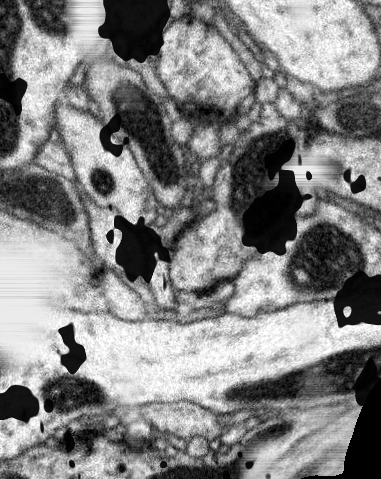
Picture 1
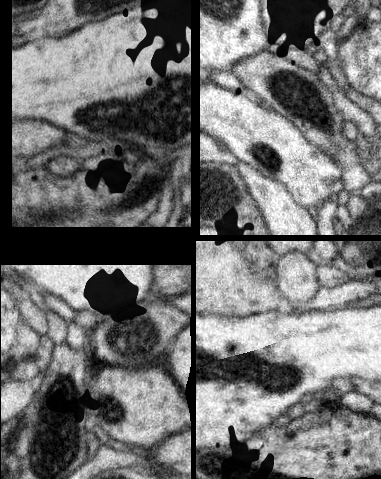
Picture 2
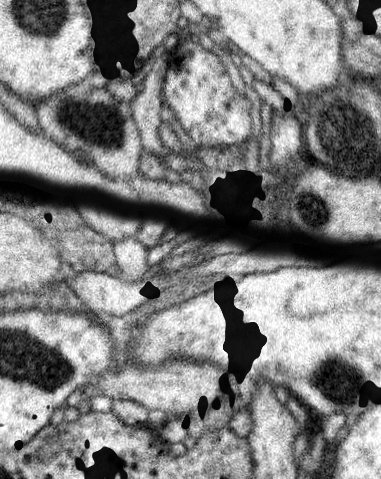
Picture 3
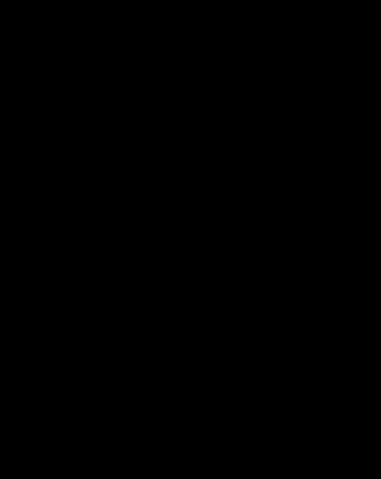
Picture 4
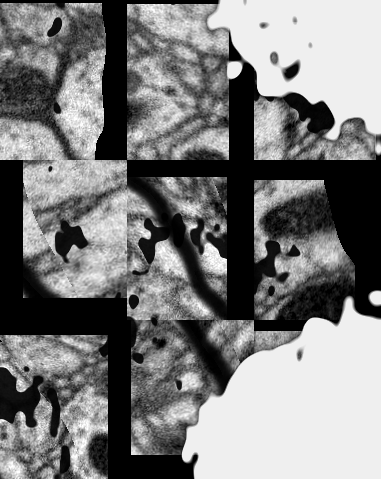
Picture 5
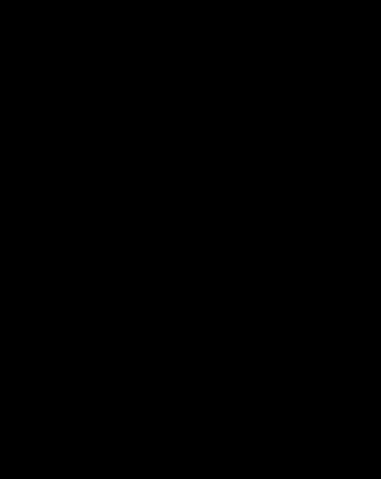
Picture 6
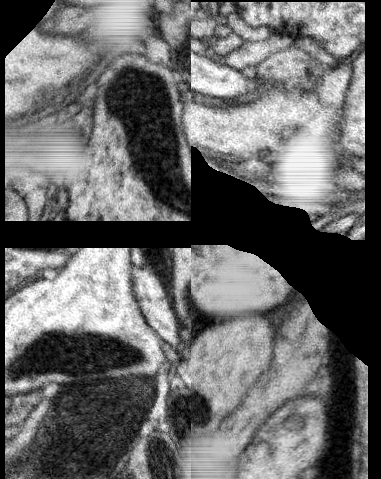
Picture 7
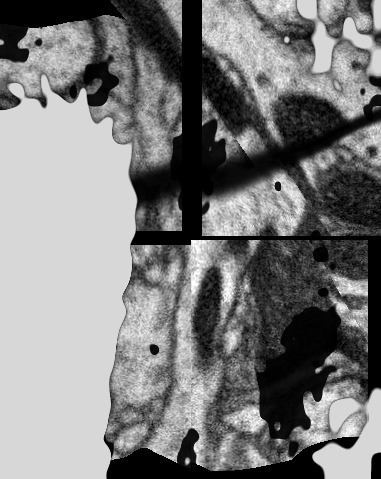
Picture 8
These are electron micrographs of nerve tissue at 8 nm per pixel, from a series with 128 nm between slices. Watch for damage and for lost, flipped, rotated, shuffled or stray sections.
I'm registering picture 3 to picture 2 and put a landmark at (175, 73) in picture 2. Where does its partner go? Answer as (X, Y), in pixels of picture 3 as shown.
(343, 337)

